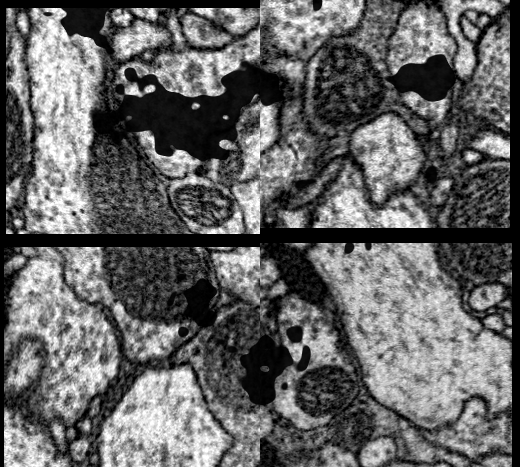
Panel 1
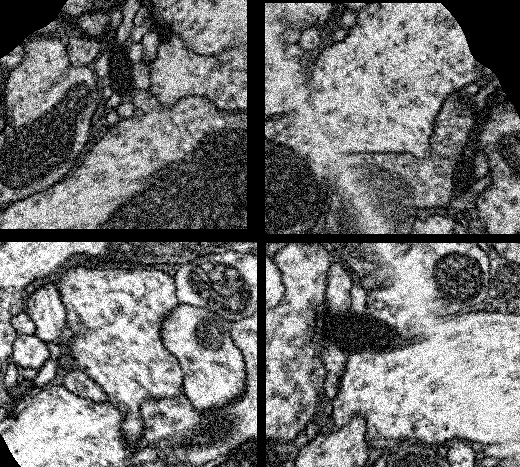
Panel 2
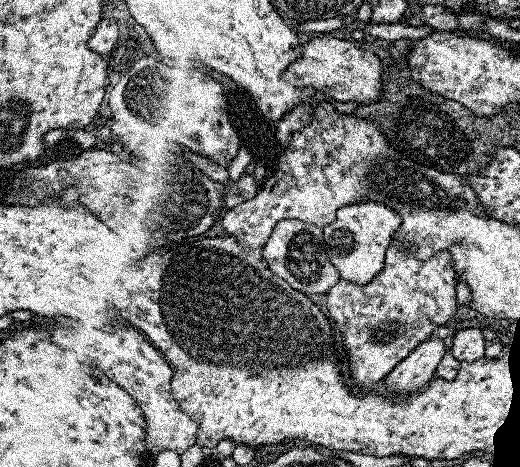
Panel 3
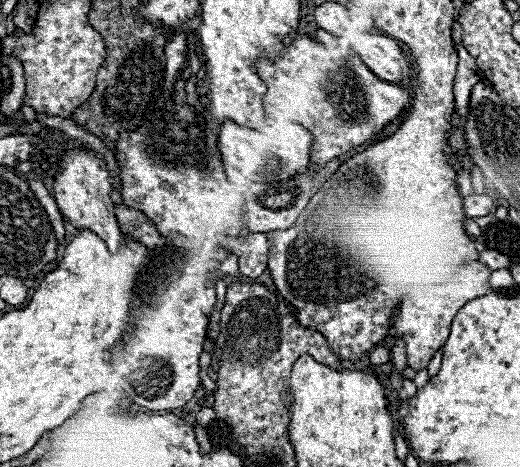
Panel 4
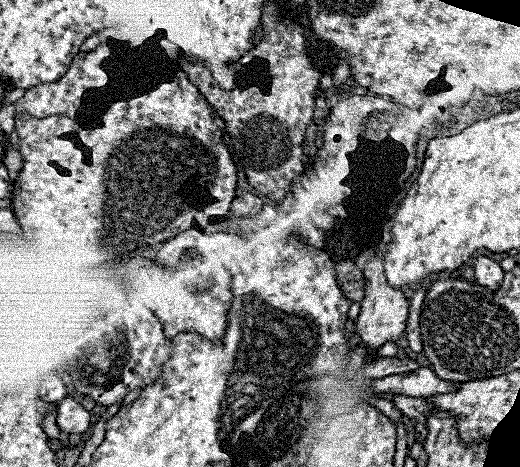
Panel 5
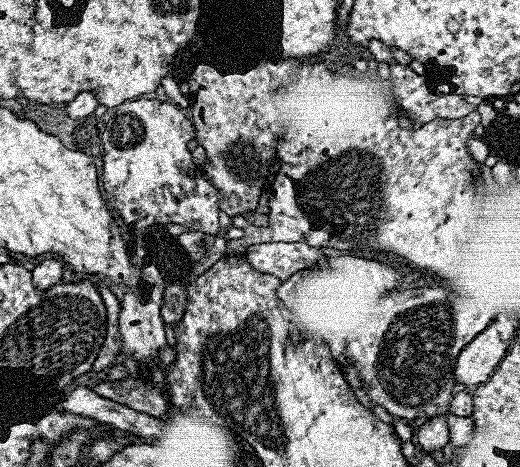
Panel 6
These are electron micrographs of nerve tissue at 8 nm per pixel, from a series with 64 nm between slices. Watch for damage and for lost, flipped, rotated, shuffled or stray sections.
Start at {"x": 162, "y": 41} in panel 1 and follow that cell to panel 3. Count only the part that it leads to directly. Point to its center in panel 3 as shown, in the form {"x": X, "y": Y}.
{"x": 410, "y": 375}

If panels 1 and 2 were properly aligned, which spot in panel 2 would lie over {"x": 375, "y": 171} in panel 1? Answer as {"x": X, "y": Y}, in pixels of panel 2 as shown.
{"x": 335, "y": 446}

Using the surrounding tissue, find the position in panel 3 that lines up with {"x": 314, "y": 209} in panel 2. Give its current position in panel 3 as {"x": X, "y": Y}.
{"x": 197, "y": 249}

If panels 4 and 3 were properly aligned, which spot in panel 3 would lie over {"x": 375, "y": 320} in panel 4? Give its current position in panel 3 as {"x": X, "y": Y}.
{"x": 137, "y": 317}

